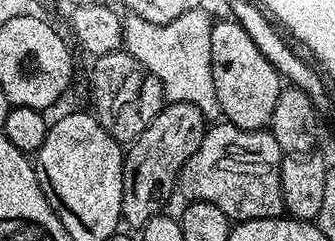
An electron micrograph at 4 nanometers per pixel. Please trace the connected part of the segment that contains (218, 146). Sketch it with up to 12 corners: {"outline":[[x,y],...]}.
{"outline":[[221,120],[183,164],[186,199],[234,223],[285,214],[283,151]]}

